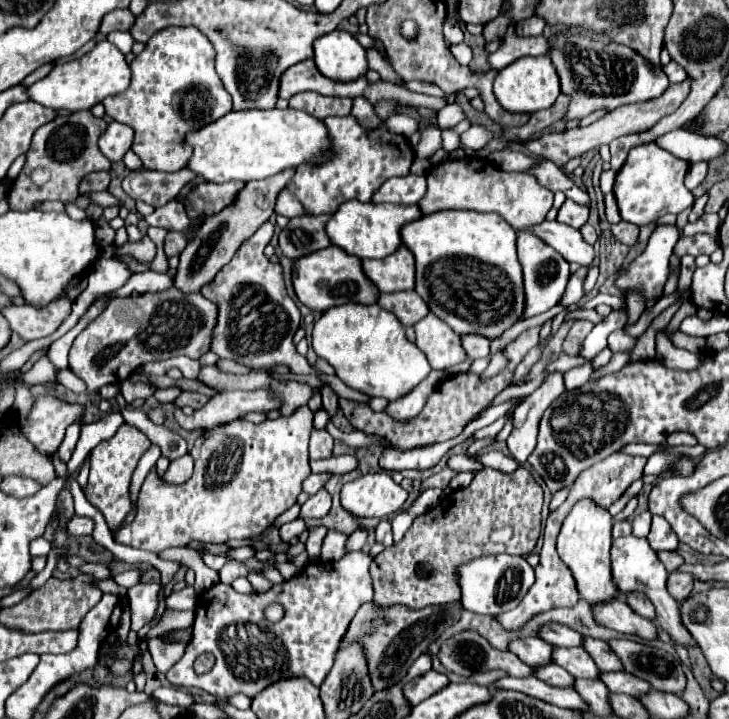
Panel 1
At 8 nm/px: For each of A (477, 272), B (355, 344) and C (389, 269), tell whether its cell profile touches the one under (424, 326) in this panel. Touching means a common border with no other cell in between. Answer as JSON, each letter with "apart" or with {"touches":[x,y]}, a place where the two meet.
{"A":{"touches":[445,323]},"B":{"touches":[425,354]},"C":"apart"}

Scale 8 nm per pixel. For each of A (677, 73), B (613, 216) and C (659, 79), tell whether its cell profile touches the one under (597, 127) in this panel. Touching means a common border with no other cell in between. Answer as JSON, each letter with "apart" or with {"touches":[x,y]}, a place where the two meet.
{"A":{"touches":[678,82]},"B":"apart","C":{"touches":[641,101]}}

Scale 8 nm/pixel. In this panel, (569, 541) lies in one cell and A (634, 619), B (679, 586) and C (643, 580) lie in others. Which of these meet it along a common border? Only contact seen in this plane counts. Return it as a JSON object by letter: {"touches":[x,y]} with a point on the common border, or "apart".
{"A":{"touches":[605,601]},"B":"apart","C":{"touches":[610,569]}}

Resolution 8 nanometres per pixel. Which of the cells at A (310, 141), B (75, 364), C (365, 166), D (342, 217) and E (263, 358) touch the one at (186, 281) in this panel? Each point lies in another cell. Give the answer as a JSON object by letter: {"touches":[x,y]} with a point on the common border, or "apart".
{"A":{"touches":[279,171]},"B":{"touches":[184,292]},"C":{"touches":[282,189]},"D":"apart","E":{"touches":[236,251]}}

